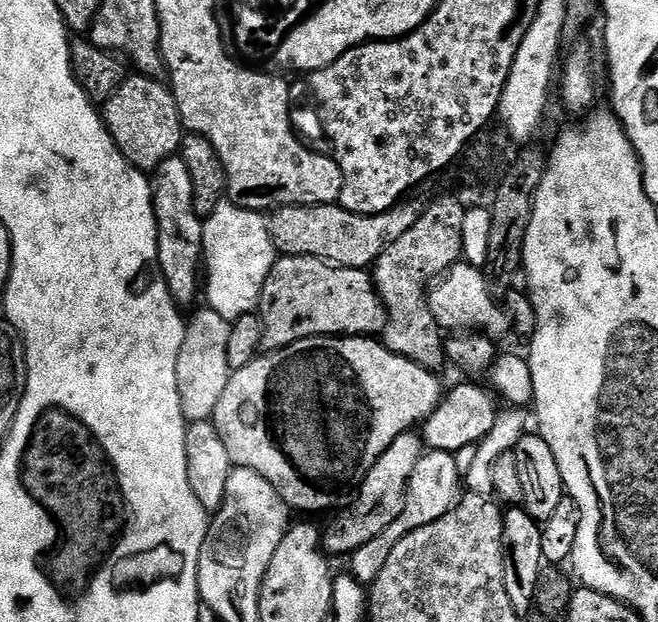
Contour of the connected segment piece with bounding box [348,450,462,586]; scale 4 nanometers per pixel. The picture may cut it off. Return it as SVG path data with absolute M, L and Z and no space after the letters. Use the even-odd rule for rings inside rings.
M425 451L418 462L418 466L414 466L414 474L410 474L408 479L406 498L403 502L401 514L398 514L398 518L394 520L394 523L386 526L377 538L372 538L365 546L360 546L358 550L351 553L348 560L350 562L349 573L360 584L370 586L376 580L378 574L382 572L382 567L386 566L386 561L390 558L394 546L406 534L413 533L414 530L421 529L422 526L428 526L430 522L436 522L438 518L444 517L457 505L461 495L462 473L458 470L455 455L450 452Z

